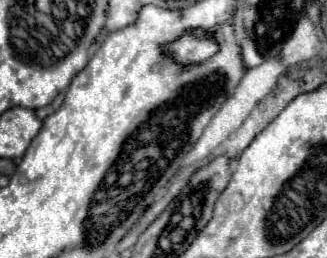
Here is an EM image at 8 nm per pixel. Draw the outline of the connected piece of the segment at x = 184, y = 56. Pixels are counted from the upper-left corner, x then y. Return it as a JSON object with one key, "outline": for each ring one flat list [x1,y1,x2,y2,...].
{"outline":[[192,29,186,31,182,37,162,45,162,49,166,55,172,55,174,63,186,67,208,61,212,55,218,53,220,43,214,41,214,37,204,29]]}

